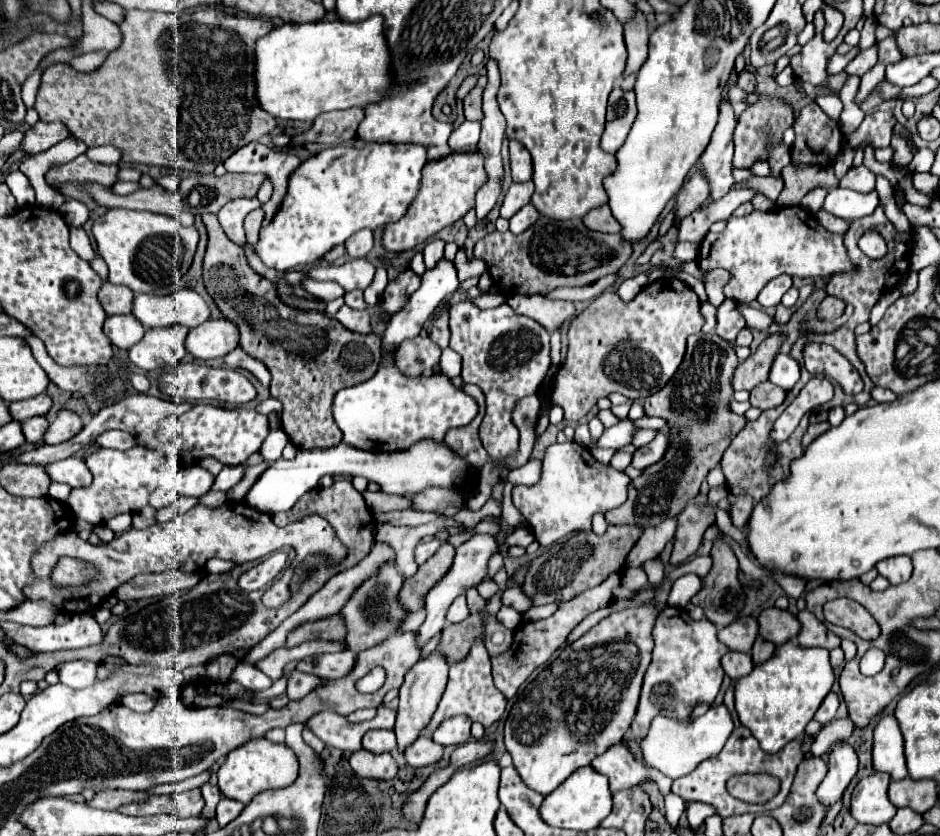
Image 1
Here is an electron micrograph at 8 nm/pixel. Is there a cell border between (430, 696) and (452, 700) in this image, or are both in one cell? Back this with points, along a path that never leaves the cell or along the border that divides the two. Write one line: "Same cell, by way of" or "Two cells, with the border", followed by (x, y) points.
Two cells, with the border (421, 735), (421, 731), (430, 723), (442, 699), (448, 683), (450, 665)

